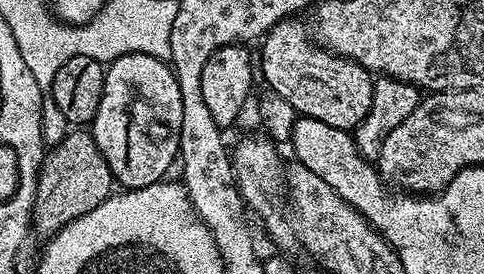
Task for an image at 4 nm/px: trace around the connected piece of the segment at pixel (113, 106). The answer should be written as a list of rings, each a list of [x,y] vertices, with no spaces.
[[[124,52],[109,63],[101,104],[89,132],[120,187],[140,190],[168,177],[167,169],[180,157],[182,107],[175,71],[164,59]]]

